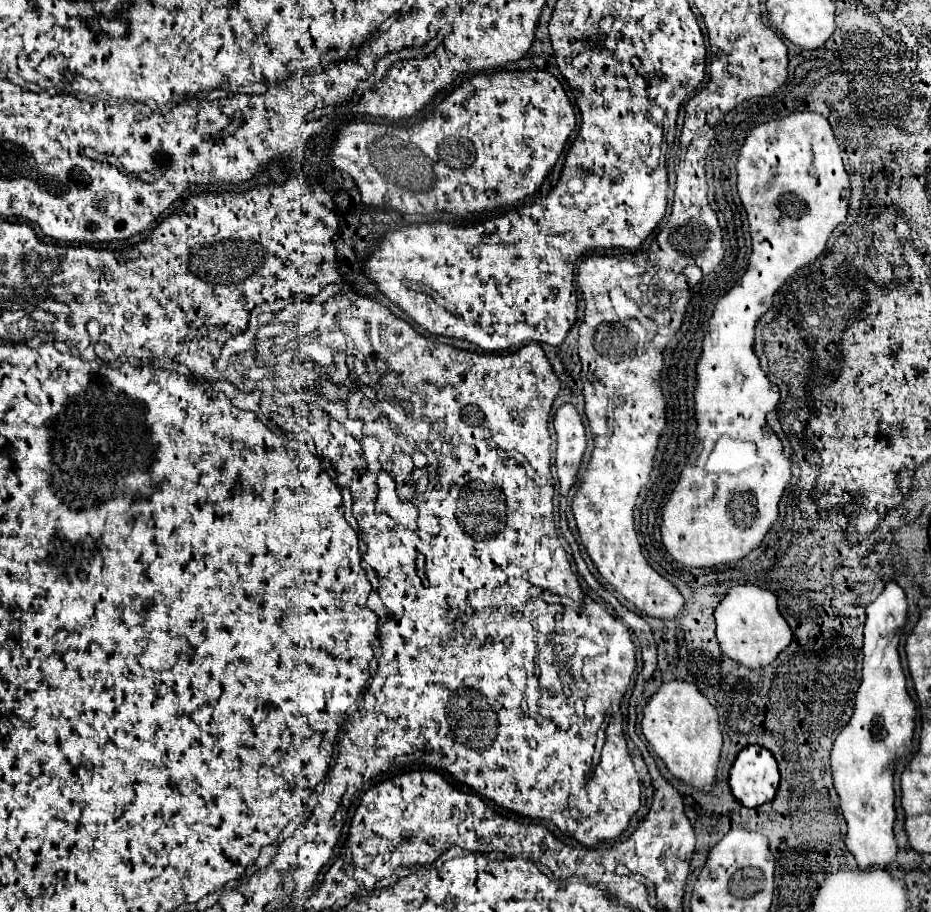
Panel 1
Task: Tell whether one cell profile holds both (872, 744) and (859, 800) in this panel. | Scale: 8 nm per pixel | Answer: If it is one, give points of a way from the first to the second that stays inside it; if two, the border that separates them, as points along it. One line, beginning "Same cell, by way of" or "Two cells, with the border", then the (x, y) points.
Same cell, by way of (865, 772)

